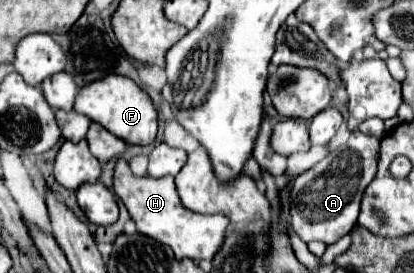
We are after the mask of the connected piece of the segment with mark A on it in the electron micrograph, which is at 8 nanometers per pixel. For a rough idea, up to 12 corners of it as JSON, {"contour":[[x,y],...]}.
{"contour":[[380,140],[346,146],[292,180],[290,226],[334,244],[356,226]]}

